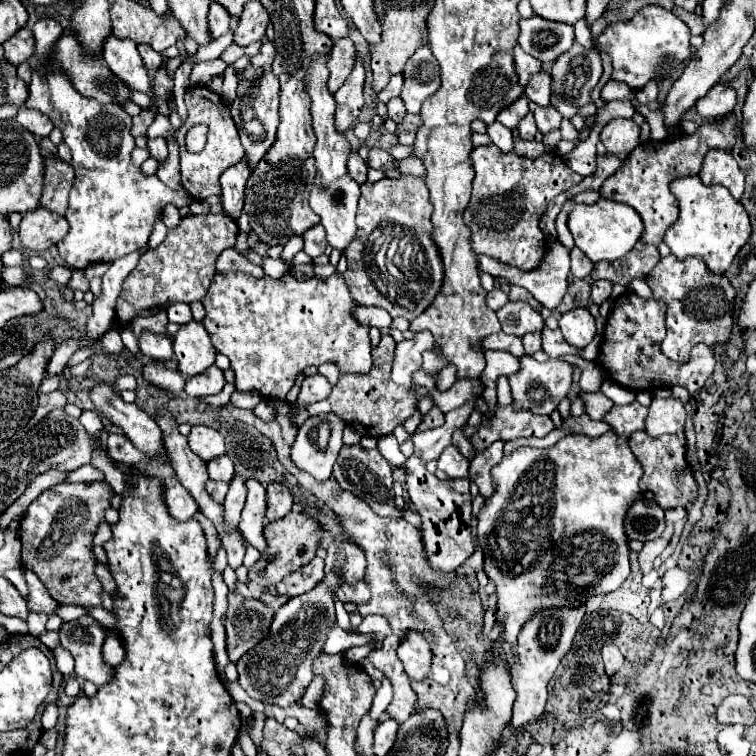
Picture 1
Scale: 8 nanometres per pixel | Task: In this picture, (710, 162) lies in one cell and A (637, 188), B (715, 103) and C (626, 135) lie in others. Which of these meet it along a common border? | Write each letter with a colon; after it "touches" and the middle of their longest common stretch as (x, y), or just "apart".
A: touches (706, 154)
B: apart
C: apart

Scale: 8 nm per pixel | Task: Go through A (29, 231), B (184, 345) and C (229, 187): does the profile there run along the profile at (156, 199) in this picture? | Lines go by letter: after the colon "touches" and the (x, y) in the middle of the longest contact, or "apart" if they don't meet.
A: touches (66, 232)
B: apart
C: apart

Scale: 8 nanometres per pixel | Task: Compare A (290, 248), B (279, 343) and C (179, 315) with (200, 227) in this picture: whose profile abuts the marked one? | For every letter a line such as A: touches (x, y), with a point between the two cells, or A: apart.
A: apart
B: touches (208, 286)
C: touches (177, 303)

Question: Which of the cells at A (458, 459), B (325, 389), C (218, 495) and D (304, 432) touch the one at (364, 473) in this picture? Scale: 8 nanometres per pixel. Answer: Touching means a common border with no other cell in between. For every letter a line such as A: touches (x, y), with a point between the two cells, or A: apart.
A: apart
B: apart
C: apart
D: touches (336, 460)

